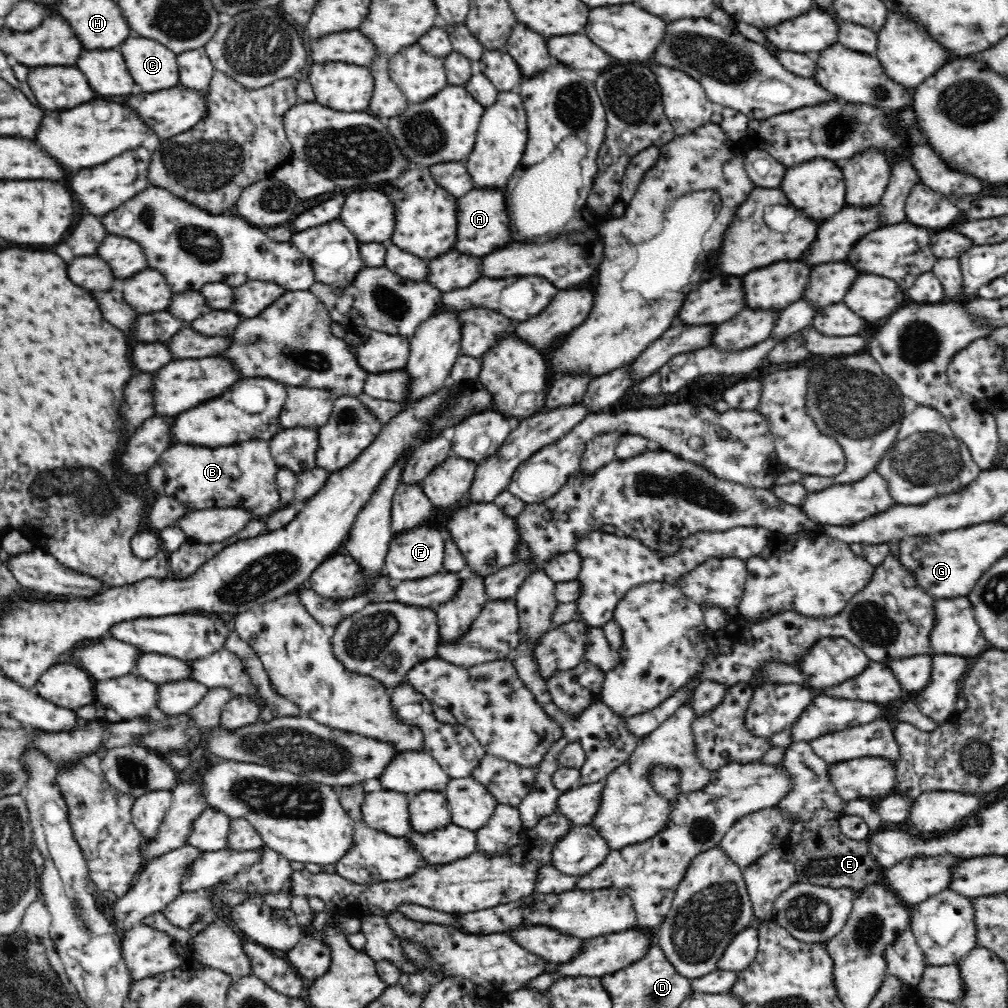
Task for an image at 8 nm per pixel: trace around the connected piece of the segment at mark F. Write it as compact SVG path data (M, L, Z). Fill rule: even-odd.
M427 523L412 530L396 532L391 540L386 555L386 572L394 580L418 580L430 574L438 574L442 570L445 556L445 540L440 526Z

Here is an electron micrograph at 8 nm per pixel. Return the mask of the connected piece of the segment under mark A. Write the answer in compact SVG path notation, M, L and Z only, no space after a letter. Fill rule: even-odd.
M472 189L464 196L456 197L455 206L458 206L458 240L454 242L454 250L472 256L486 256L494 250L510 243L510 217L506 213L503 189Z

